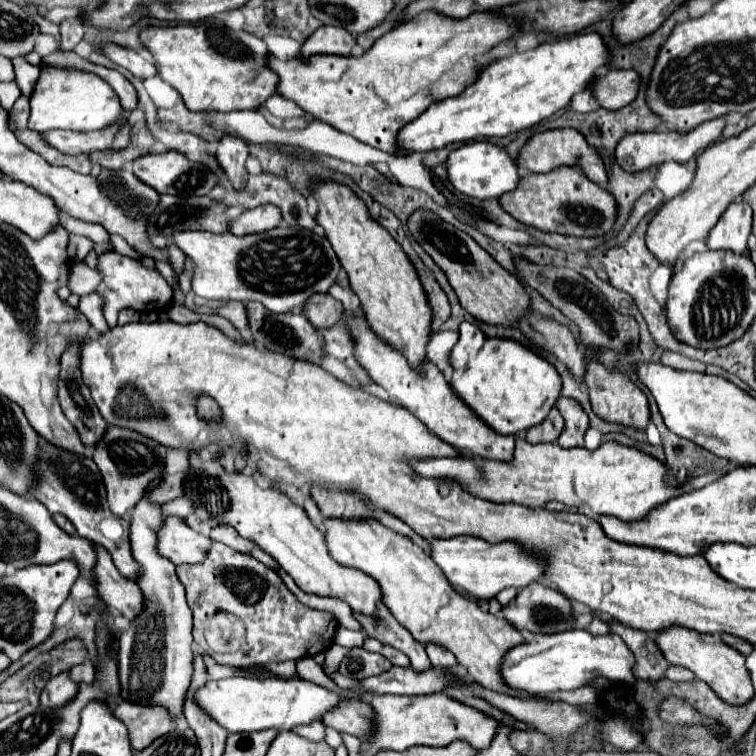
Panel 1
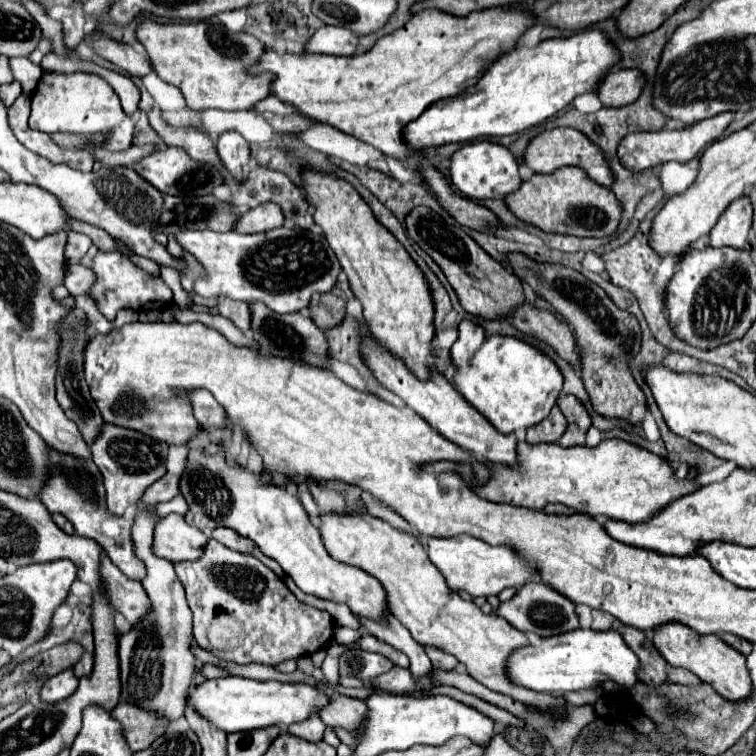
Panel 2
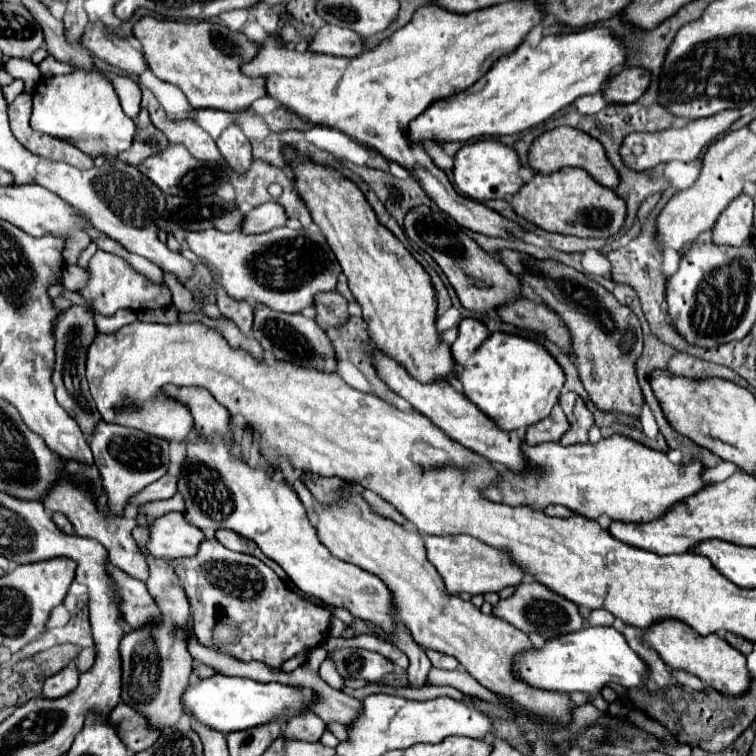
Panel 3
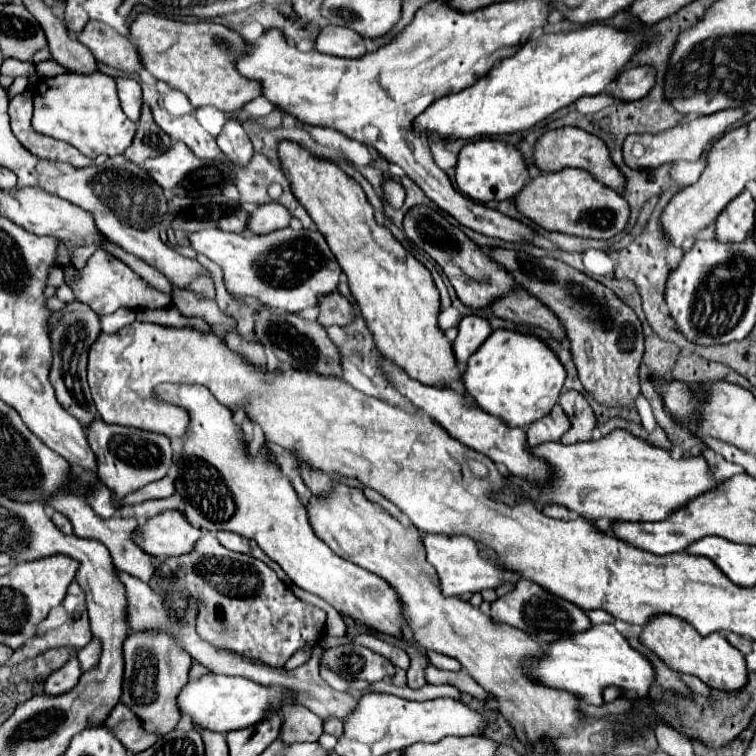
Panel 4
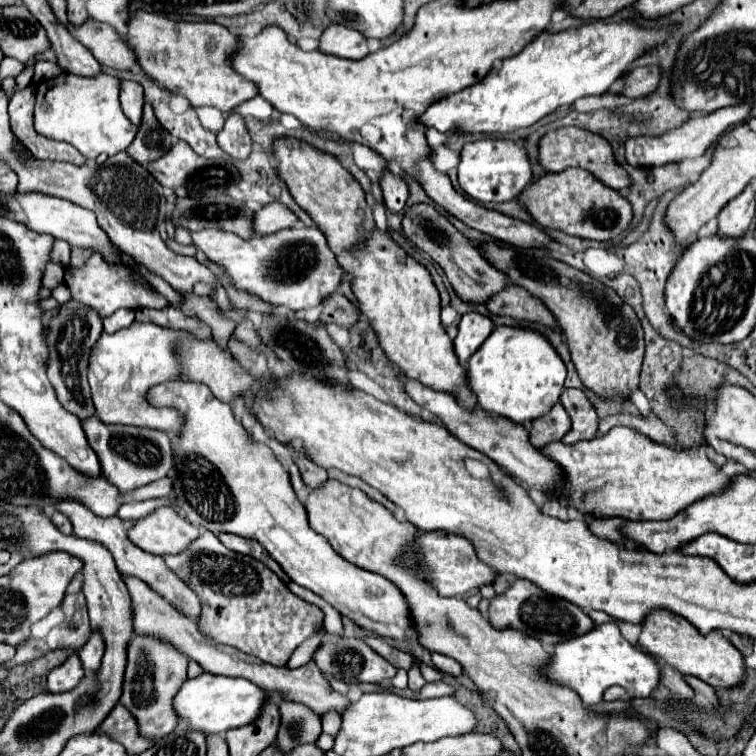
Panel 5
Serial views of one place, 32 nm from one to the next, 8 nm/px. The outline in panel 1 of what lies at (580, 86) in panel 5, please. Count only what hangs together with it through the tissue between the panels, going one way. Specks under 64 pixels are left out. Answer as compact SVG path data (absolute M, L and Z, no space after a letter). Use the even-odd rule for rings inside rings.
M574 34L554 42L544 42L538 48L516 52L482 68L476 82L452 98L434 100L418 118L406 124L398 134L398 156L414 152L430 152L452 142L470 142L478 138L502 138L538 124L560 108L568 106L570 98L584 92L594 80L594 70L610 60L600 34Z

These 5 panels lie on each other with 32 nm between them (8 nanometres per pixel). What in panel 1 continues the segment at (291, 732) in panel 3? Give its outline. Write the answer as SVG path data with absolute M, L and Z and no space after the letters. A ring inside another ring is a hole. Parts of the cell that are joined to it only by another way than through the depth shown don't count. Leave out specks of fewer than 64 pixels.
M308 724L308 726L300 726L300 728L294 728L294 732L298 732L300 736L312 740L312 742L322 742L324 740L324 724Z

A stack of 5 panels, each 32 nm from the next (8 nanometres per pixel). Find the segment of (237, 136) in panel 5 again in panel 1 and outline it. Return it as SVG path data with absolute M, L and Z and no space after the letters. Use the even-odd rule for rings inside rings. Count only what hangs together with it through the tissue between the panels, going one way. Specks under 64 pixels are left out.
M224 136L218 142L216 160L218 160L220 168L224 170L224 174L228 176L228 180L232 182L234 190L238 190L238 192L242 192L244 184L248 182L248 172L244 168L246 158L248 158L248 146L244 140L240 140L236 136Z

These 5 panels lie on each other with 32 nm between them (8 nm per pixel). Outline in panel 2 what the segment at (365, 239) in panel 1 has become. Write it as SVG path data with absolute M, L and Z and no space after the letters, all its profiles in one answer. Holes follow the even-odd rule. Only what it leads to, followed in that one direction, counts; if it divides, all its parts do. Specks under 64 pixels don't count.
M304 172L304 190L306 198L314 202L314 222L324 230L330 248L342 264L350 280L350 290L362 302L364 322L368 324L370 334L392 354L406 360L406 366L418 376L428 378L430 368L444 368L450 364L448 352L442 352L440 358L432 358L430 344L436 334L434 330L434 302L424 280L424 274L404 250L404 246L372 216L372 210L362 200L362 196L344 180L322 174L322 172Z

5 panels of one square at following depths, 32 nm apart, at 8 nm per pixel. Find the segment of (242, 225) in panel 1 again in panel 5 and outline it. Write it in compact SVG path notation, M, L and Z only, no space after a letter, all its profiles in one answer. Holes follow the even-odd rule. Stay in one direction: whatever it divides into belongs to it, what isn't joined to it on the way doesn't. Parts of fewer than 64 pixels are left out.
M272 202L262 206L258 212L254 212L254 220L252 220L252 228L256 234L272 234L284 228L292 228L292 224L298 218L280 202Z

